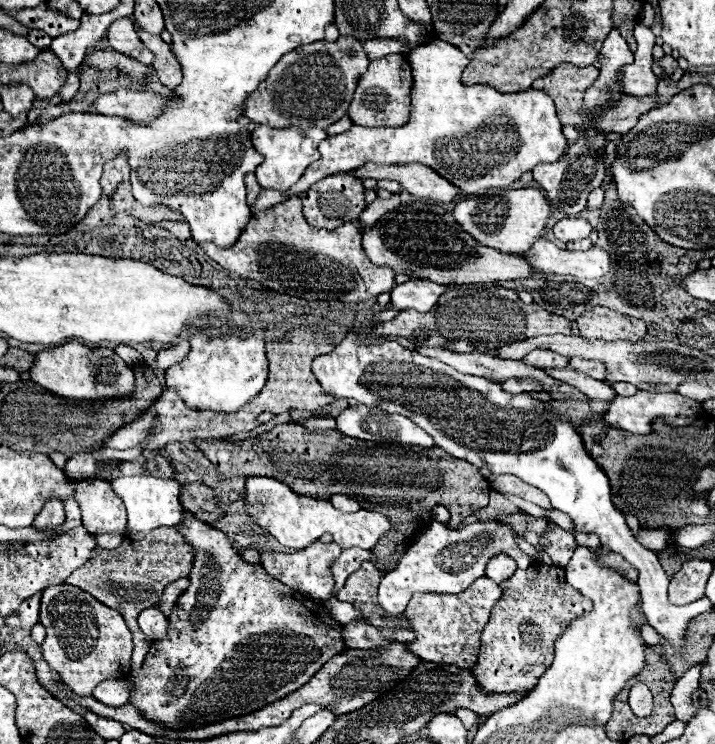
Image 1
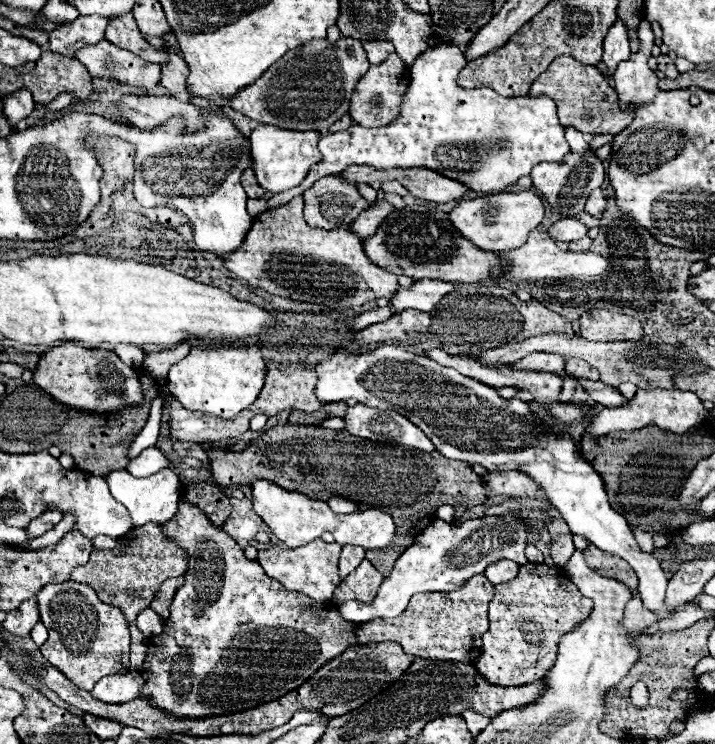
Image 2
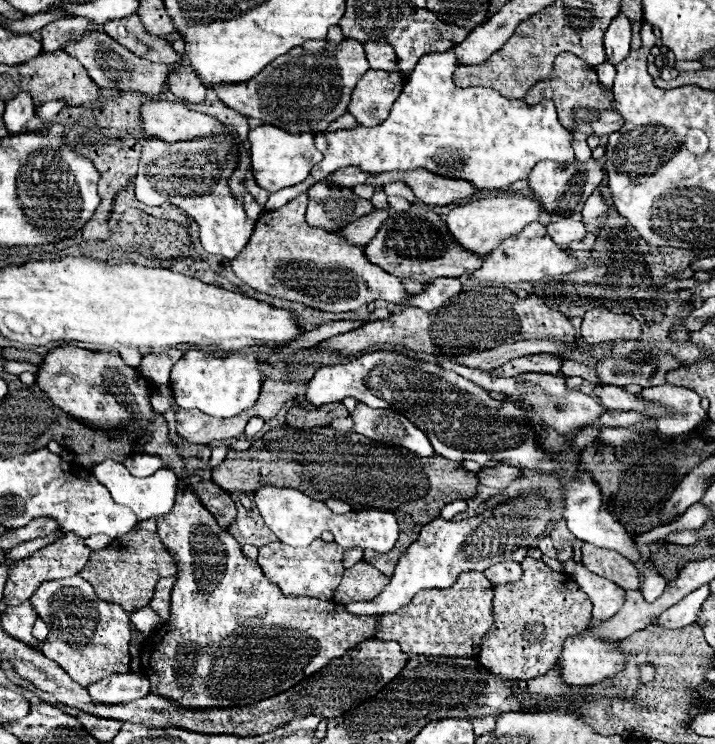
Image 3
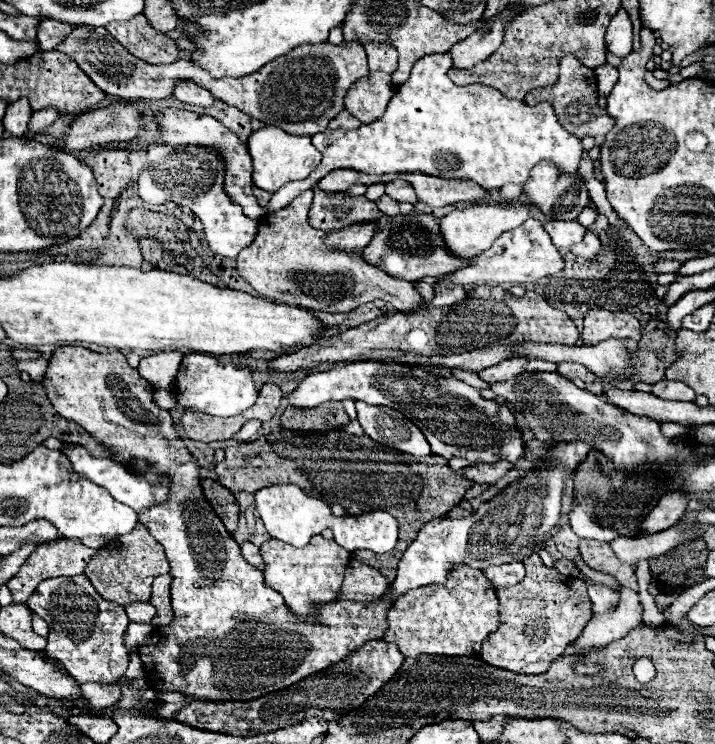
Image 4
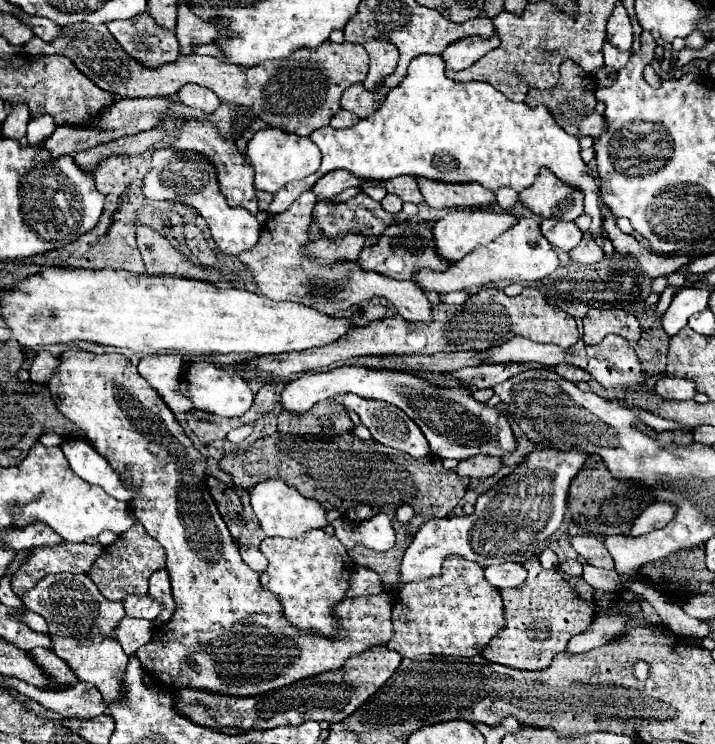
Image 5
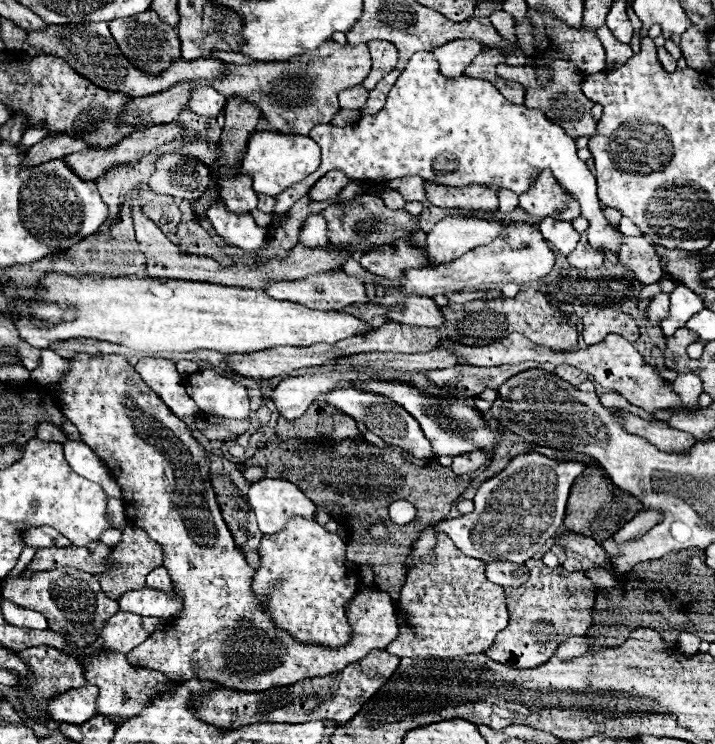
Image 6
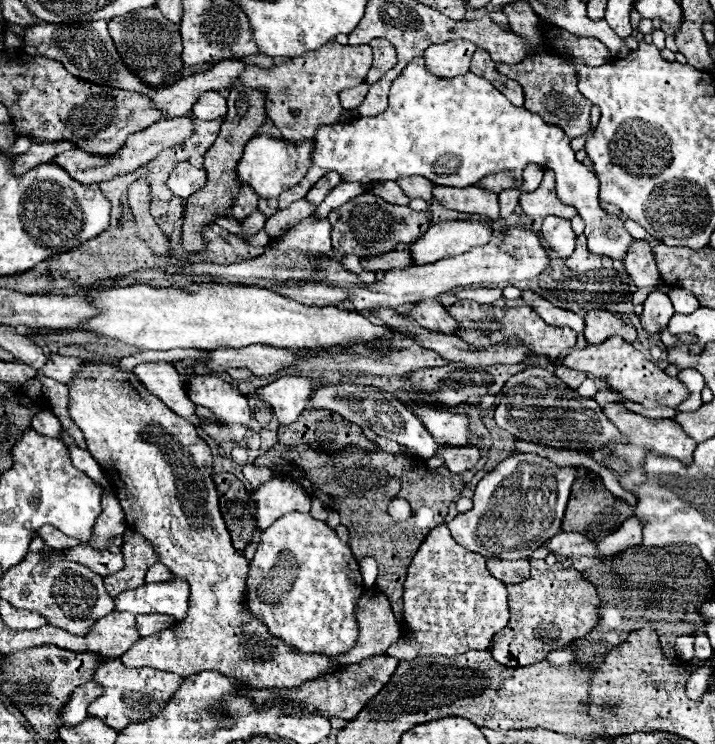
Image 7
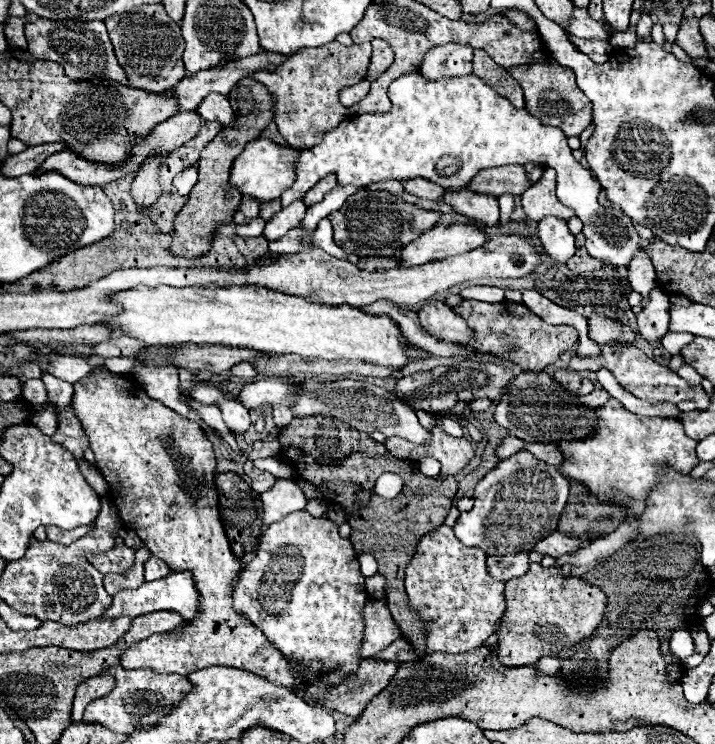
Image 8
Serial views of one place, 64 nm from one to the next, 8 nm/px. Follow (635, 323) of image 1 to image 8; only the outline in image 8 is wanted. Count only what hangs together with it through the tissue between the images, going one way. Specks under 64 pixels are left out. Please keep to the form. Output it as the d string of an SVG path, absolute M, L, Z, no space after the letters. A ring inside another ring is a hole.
M600 314L588 318L588 336L600 346L610 342L634 342L634 332L630 326L624 326L618 320Z

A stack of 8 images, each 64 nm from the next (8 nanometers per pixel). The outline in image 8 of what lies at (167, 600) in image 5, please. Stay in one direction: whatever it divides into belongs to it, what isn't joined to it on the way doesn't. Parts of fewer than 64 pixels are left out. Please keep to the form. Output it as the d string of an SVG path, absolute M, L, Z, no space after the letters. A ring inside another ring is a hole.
M154 554L150 556L150 560L144 562L144 576L146 576L146 580L158 580L158 578L168 576L168 574L170 574L168 564L164 560L156 558Z

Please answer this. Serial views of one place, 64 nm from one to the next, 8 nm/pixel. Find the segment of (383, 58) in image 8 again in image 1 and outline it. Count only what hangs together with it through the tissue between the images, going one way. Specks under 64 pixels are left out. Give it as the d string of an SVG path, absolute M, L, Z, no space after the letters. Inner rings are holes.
M366 40L364 50L370 60L378 60L388 54L402 52L402 44L398 44L398 40Z

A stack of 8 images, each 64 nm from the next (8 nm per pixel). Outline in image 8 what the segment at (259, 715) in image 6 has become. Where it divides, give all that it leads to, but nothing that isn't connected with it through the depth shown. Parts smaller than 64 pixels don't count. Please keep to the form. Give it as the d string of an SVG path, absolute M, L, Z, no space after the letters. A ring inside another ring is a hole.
M374 658L362 660L356 672L352 672L338 688L330 688L330 698L322 700L324 708L338 710L346 716L360 716L366 704L386 688L396 674L394 662L380 662Z

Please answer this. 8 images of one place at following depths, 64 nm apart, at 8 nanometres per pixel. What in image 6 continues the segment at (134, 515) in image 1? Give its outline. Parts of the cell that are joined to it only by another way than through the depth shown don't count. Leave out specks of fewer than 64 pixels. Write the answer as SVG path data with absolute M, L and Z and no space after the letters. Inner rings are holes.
M70 440L64 442L64 454L76 474L88 478L90 482L100 484L108 496L122 498L122 492L114 476L110 476L106 464L102 464L102 460L84 442L70 442Z

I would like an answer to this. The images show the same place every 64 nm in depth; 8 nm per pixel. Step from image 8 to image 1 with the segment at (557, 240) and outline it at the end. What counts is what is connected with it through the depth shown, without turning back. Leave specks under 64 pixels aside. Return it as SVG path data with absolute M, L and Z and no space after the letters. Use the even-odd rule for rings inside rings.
M562 218L556 222L552 232L562 242L574 242L574 240L588 238L592 232L592 226L584 218Z

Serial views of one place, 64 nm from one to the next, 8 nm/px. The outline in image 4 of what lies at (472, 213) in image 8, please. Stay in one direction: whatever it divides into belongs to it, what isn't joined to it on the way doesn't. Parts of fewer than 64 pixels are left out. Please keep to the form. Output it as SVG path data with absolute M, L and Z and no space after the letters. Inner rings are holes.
M420 172L402 174L398 178L408 180L414 186L418 198L432 208L458 202L478 202L490 196L488 190L468 180L438 180L436 176L426 176Z

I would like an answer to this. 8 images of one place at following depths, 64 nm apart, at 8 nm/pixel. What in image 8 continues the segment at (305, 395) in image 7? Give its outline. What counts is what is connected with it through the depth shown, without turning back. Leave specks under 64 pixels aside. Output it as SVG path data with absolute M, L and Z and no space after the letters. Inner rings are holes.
M266 378L260 382L252 382L252 384L244 384L240 394L236 396L248 410L252 408L260 408L264 404L270 404L274 408L274 420L276 426L286 426L292 422L292 402L290 402L290 394L294 392L296 382L284 380L284 378Z

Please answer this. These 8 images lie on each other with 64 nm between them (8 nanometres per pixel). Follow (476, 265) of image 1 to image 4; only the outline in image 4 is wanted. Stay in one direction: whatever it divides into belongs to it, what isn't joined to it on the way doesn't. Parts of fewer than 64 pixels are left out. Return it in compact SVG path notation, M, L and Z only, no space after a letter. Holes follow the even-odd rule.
M418 210L410 214L390 216L388 222L382 224L382 228L374 234L372 242L362 250L362 258L366 260L366 264L376 266L390 276L408 282L420 282L428 276L446 276L456 268L468 264L468 260L458 260L456 256L450 256L446 252L442 236L438 236L438 220Z

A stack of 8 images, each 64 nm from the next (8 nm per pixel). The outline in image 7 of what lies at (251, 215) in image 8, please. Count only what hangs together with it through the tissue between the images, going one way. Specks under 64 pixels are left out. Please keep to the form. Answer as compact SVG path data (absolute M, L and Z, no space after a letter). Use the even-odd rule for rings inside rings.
M242 186L242 188L240 188L240 194L238 194L236 200L234 200L232 216L234 216L238 222L242 222L242 220L246 220L252 212L256 212L256 208L258 208L258 196L256 196L256 192L250 192L250 188Z

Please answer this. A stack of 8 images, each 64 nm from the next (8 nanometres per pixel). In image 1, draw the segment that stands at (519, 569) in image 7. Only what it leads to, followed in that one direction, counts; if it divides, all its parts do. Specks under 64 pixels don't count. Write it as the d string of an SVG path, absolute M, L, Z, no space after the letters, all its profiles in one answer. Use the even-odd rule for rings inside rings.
M498 554L486 564L486 576L496 584L510 578L514 572L516 572L516 562L506 554Z

